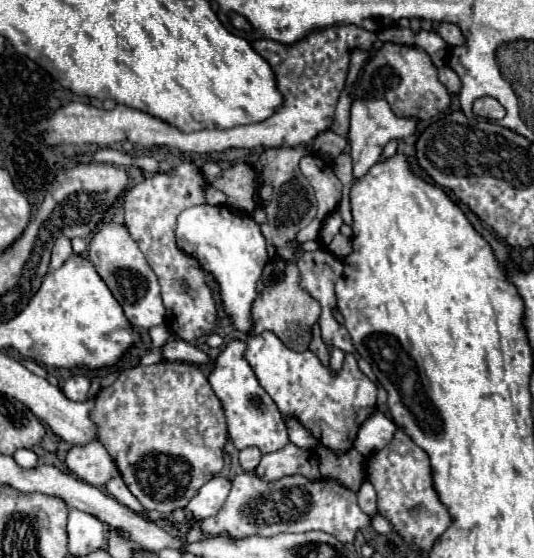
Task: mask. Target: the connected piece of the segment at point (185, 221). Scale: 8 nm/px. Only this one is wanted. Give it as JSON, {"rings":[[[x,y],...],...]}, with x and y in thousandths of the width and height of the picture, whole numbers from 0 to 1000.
{"rings":[[[361,369],[335,384],[328,430],[346,455],[373,466],[384,487],[399,491],[403,505],[410,509],[418,556],[433,570],[440,591],[451,599],[470,595],[470,545],[481,534],[481,505],[489,498],[489,484],[504,466],[496,423],[489,419],[485,401],[470,387],[455,387],[429,369]]]}

